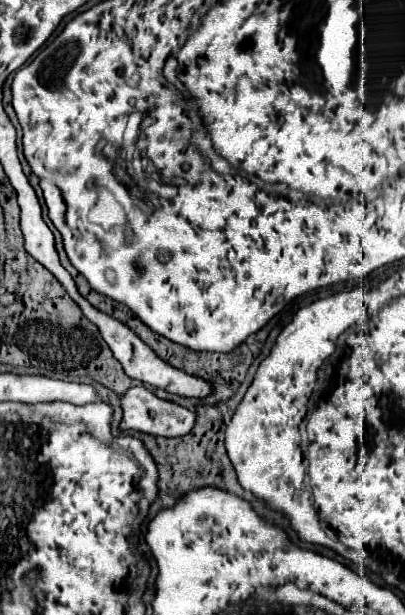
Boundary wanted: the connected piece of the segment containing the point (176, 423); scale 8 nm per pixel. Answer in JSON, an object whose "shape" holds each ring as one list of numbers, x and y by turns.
{"shape":[[144,386,138,388,130,388,124,396,122,396,122,424,120,428,132,428,138,432,146,432,146,434,154,434,154,436,164,436,164,438,174,438,174,436,182,436,188,434,194,428,196,422,196,412,172,402,172,400,162,400,156,394,152,394,150,390,146,390]]}

